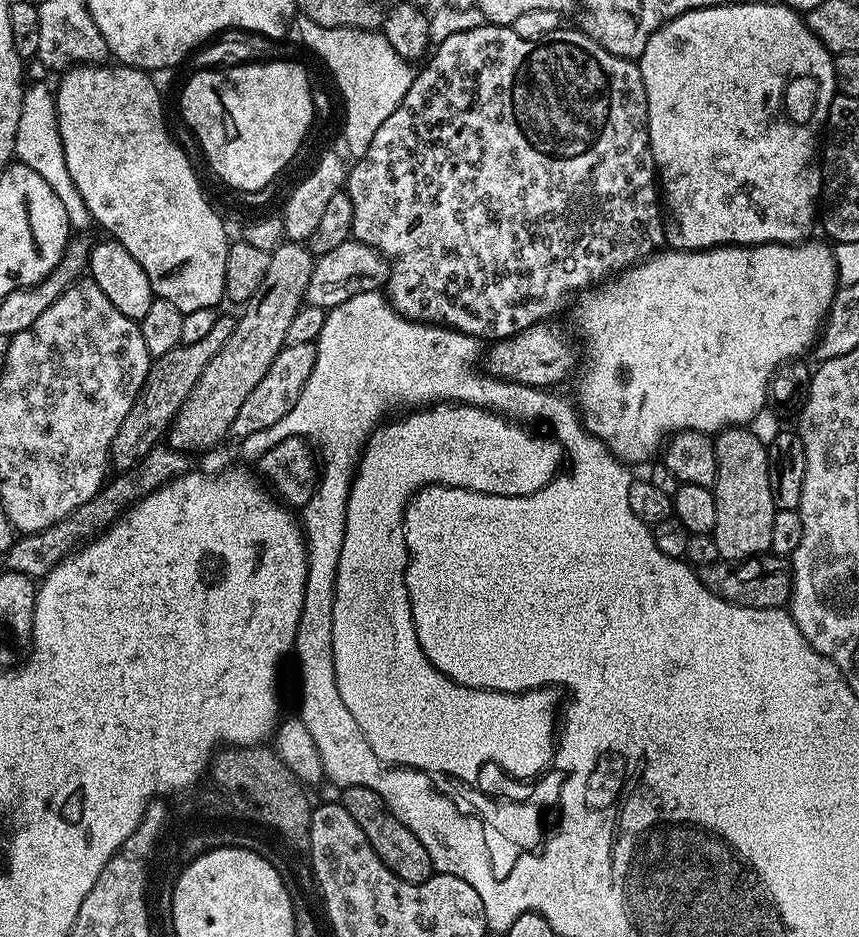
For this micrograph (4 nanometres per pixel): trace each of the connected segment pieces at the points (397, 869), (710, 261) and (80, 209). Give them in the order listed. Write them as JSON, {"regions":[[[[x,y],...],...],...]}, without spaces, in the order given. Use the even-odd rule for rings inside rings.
{"regions":[[[[347,786],[341,792],[344,793],[338,796],[339,803],[344,805],[350,818],[354,818],[354,822],[358,822],[362,834],[366,834],[366,838],[370,838],[378,858],[382,858],[382,862],[390,871],[398,874],[398,878],[415,884],[420,884],[434,875],[432,859],[426,846],[422,846],[422,842],[418,842],[416,835],[401,820],[394,818],[394,814],[390,814],[386,802],[382,802],[378,793],[366,786]]],[[[823,239],[820,240],[804,240],[801,244],[788,244],[792,242],[765,242],[763,244],[725,242],[718,245],[716,248],[697,248],[695,250],[668,246],[663,250],[656,250],[651,254],[645,255],[639,262],[633,263],[631,266],[623,269],[623,271],[619,274],[605,279],[599,286],[585,291],[583,293],[584,297],[577,302],[576,309],[572,312],[573,318],[576,319],[576,328],[580,331],[581,338],[584,339],[584,348],[588,351],[588,365],[585,366],[584,373],[580,376],[580,393],[578,393],[577,396],[574,396],[574,403],[578,409],[578,415],[584,425],[584,429],[587,430],[591,436],[597,436],[597,438],[607,446],[609,452],[611,452],[613,456],[616,456],[619,460],[627,462],[629,465],[635,466],[639,464],[641,460],[653,459],[653,457],[661,451],[662,445],[665,443],[666,438],[671,437],[674,432],[682,432],[687,430],[689,432],[719,434],[729,426],[747,425],[749,423],[748,419],[750,419],[751,416],[763,406],[763,404],[766,404],[766,393],[770,383],[770,377],[773,373],[775,373],[777,369],[780,368],[785,362],[804,354],[800,352],[806,351],[807,348],[809,351],[809,349],[813,347],[813,344],[816,342],[822,331],[822,325],[827,317],[828,308],[832,305],[832,299],[836,296],[836,289],[838,287],[836,257],[833,249],[829,247]]],[[[36,84],[33,88],[31,85],[25,91],[22,114],[18,118],[14,156],[19,163],[30,166],[35,172],[42,174],[42,178],[46,178],[50,190],[58,194],[58,202],[62,202],[62,210],[66,210],[66,218],[73,229],[84,230],[87,224],[93,223],[88,207],[82,202],[66,170],[66,160],[62,154],[62,142],[56,125],[56,97],[44,84]]]]}

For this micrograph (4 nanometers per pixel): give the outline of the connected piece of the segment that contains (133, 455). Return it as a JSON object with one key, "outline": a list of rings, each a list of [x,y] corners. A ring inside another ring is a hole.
{"outline":[[[217,315],[214,326],[210,326],[210,332],[204,338],[193,344],[180,344],[174,350],[153,359],[146,382],[140,387],[134,406],[130,406],[130,414],[126,414],[122,426],[118,426],[118,434],[112,439],[110,464],[113,469],[133,468],[151,448],[161,443],[202,370],[210,362],[210,358],[214,358],[214,354],[222,350],[226,338],[230,338],[233,323],[233,317]]]}

